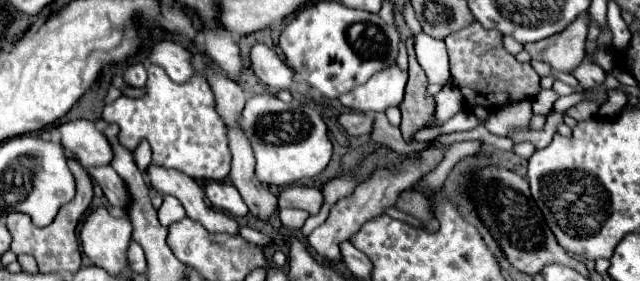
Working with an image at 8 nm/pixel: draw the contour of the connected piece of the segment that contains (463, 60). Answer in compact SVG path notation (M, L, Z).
M471 22L467 28L461 28L445 38L453 84L463 92L467 106L483 106L493 110L509 102L521 102L535 98L539 92L539 74L529 62L517 62L509 52L505 52L501 42L501 32L485 30L479 22Z

